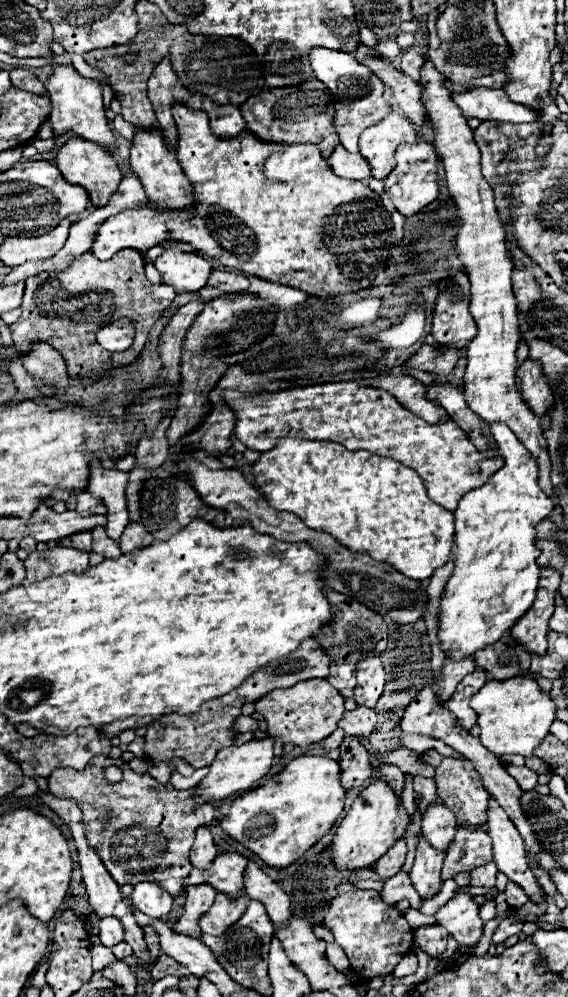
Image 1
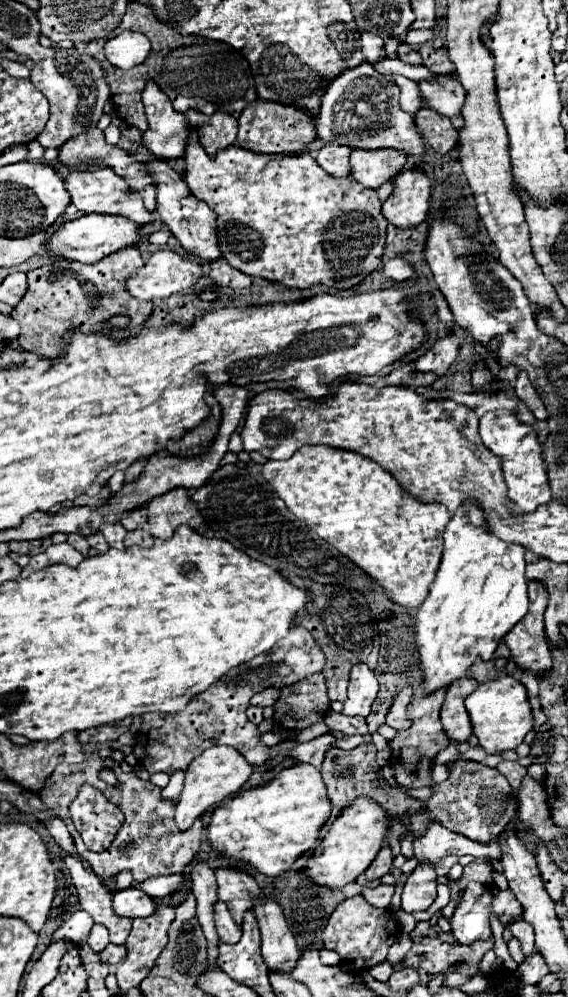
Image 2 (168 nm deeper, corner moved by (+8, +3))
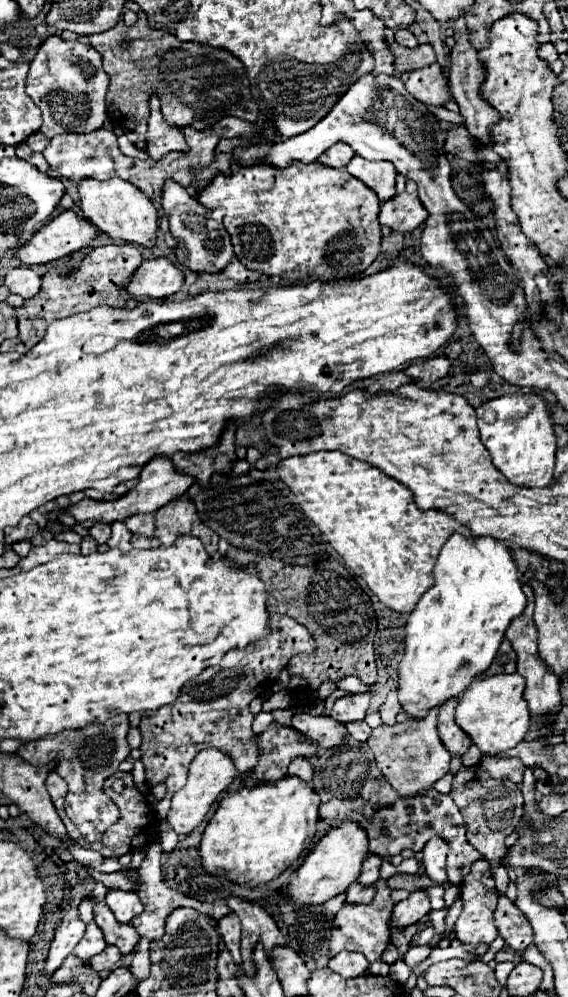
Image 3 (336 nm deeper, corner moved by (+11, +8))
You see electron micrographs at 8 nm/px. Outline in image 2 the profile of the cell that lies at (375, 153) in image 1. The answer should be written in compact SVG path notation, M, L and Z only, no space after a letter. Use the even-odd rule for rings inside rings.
M353 149L351 153L351 177L369 189L379 189L397 173L405 171L407 165L413 165L413 161L395 149Z

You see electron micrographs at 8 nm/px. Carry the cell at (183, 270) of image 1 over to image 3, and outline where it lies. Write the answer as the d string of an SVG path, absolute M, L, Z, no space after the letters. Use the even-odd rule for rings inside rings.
M166 256L144 260L132 274L128 292L134 298L166 298L176 294L184 284L184 274Z

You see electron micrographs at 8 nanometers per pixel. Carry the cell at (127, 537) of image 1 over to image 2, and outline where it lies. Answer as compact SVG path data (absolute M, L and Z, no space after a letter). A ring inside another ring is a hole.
M137 529L137 531L129 531L127 537L125 537L125 547L131 547L131 545L141 545L141 547L151 547L155 543L155 539L151 539L151 535L143 529Z

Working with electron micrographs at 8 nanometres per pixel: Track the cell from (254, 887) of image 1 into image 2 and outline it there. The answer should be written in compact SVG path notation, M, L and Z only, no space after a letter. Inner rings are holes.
M265 899L255 907L255 917L259 921L263 939L261 951L269 971L281 971L291 975L301 951L287 927L281 907L275 901Z

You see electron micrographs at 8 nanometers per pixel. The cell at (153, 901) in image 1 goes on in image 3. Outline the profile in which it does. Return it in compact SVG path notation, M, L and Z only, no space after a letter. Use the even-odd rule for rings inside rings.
M108 890L106 904L114 912L116 920L122 924L128 924L134 916L142 914L144 908L136 892L124 892L124 890Z

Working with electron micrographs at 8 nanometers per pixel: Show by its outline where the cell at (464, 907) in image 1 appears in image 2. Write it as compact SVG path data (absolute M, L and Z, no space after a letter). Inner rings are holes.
M471 881L467 885L463 899L451 919L453 935L461 945L491 939L491 925L489 925L491 901L493 893L487 885L477 881Z

